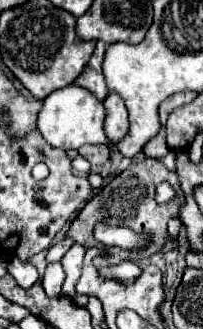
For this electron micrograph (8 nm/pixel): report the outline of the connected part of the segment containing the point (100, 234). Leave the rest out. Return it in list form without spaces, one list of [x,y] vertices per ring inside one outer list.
[[[98,222],[94,226],[94,238],[104,246],[120,246],[126,250],[144,248],[148,244],[148,236],[136,234],[126,226],[110,226],[106,222]]]

